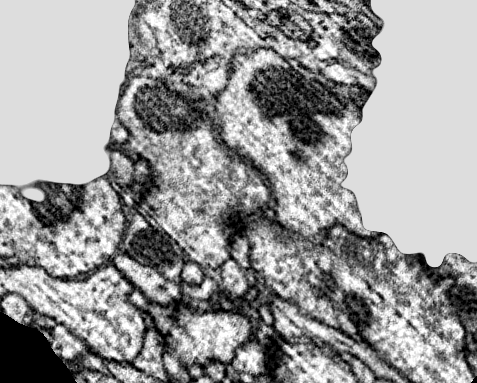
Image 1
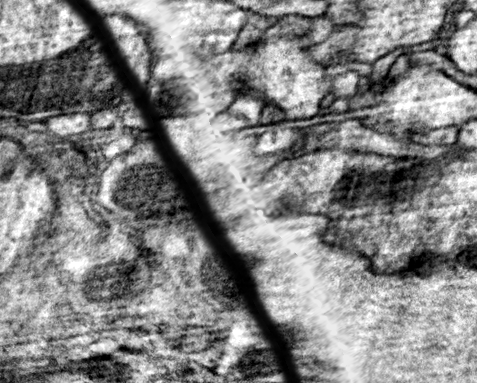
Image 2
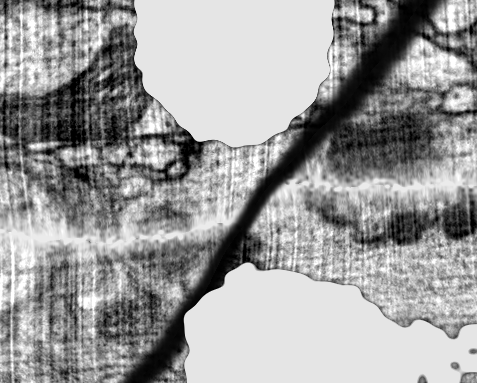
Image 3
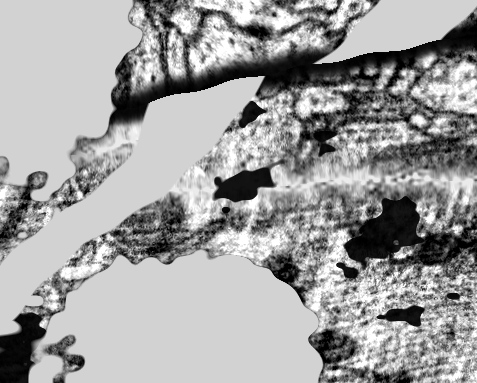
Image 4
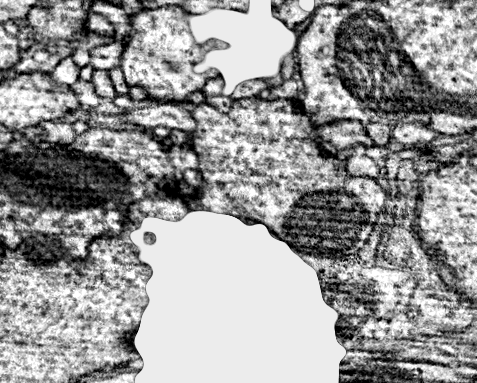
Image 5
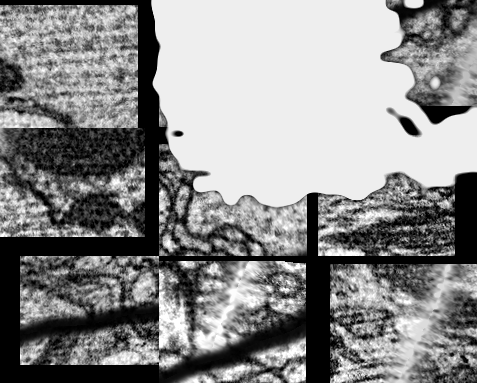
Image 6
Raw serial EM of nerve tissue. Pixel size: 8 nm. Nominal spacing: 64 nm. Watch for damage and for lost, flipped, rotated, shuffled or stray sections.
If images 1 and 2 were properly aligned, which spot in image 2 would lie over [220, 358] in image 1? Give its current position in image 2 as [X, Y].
[311, 67]

